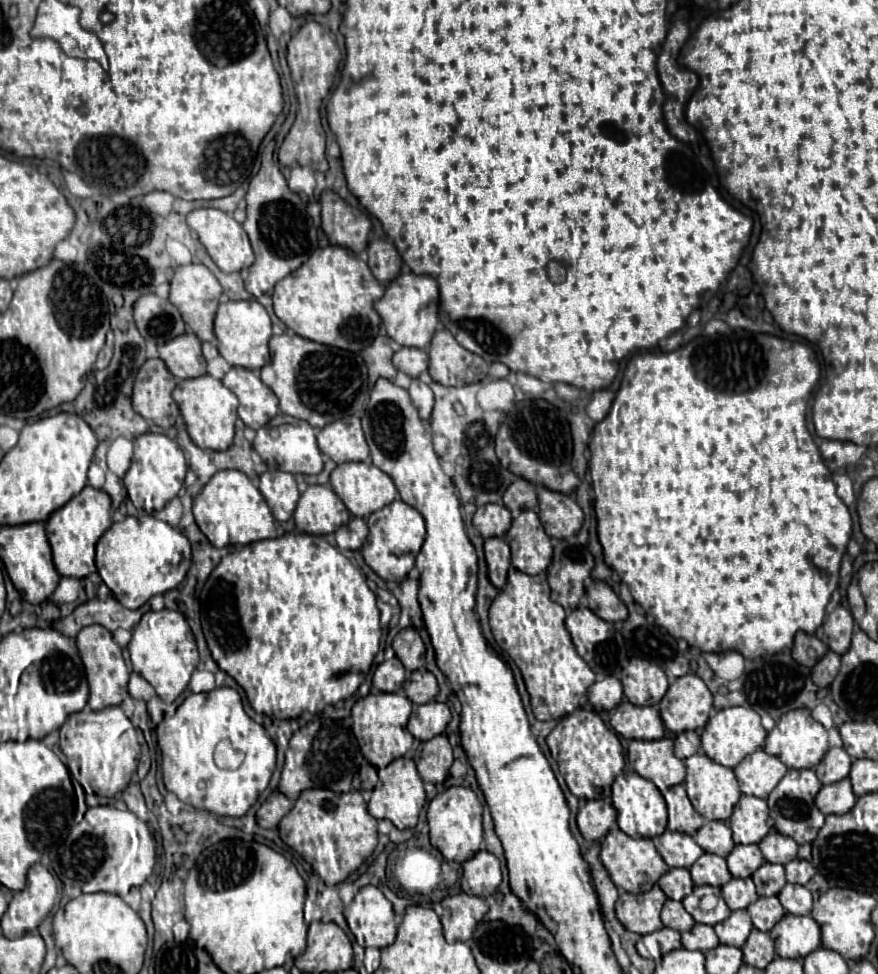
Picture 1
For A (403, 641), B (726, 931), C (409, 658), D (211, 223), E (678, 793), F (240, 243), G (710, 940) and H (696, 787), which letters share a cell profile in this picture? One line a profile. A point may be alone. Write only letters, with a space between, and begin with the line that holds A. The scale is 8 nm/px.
A C
B
D F
E
G
H

